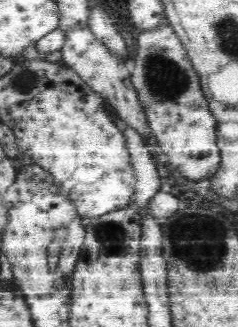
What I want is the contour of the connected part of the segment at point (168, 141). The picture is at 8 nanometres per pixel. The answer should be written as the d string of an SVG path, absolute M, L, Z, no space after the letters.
M162 16L154 27L140 30L138 47L131 66L131 80L145 107L147 121L157 139L165 161L190 181L202 181L214 175L220 154L214 135L214 116L206 106L198 74L170 20Z

